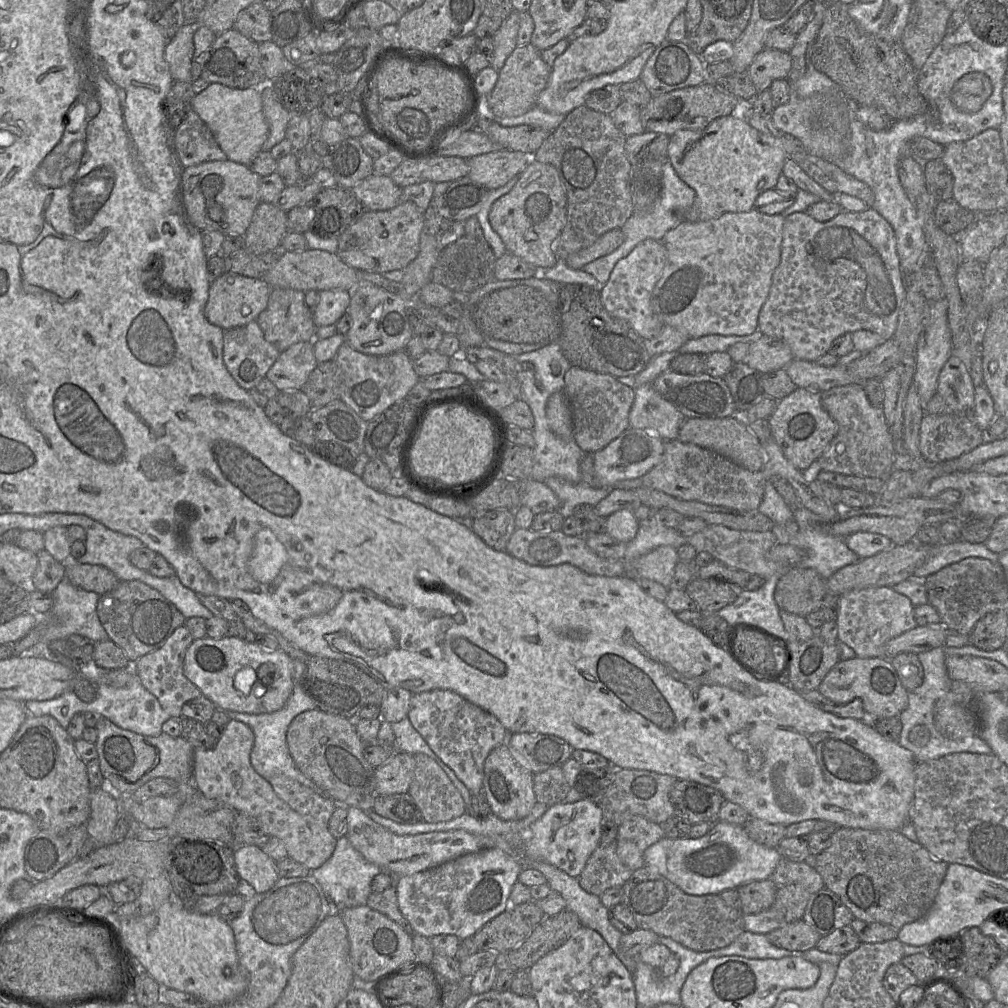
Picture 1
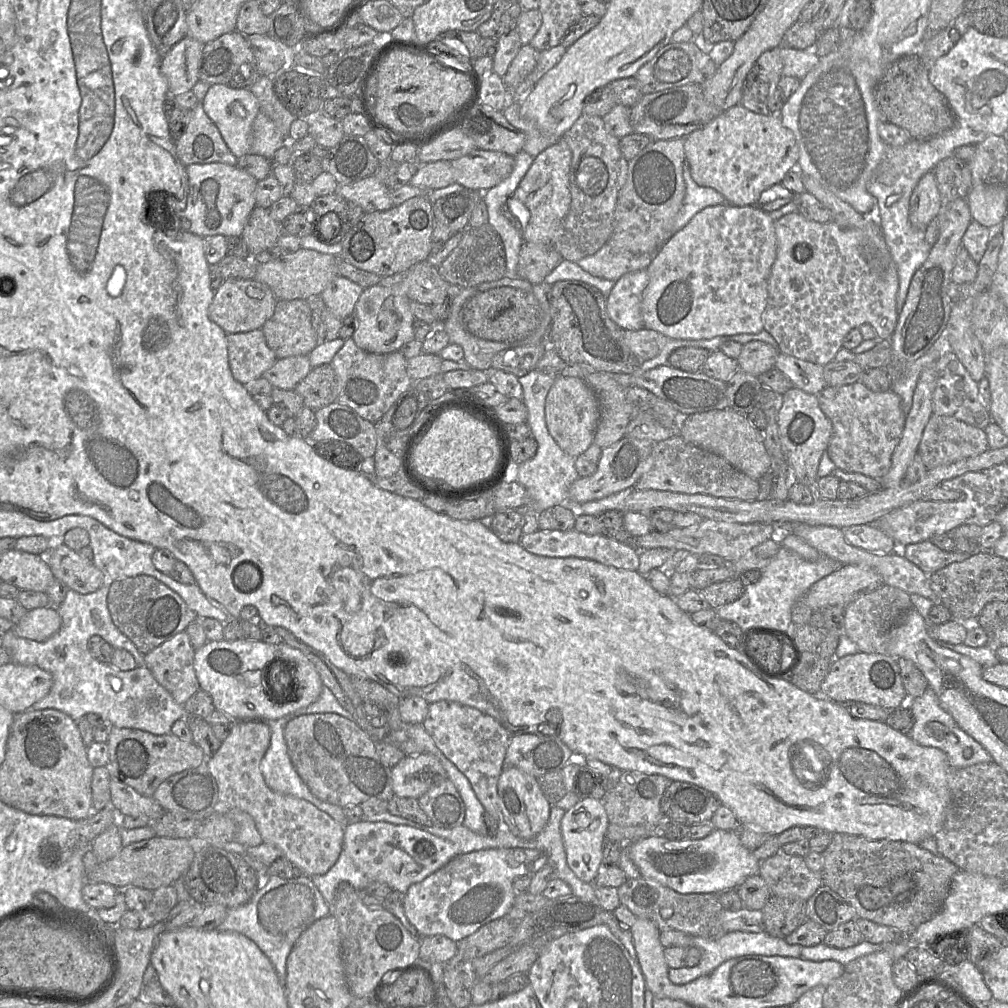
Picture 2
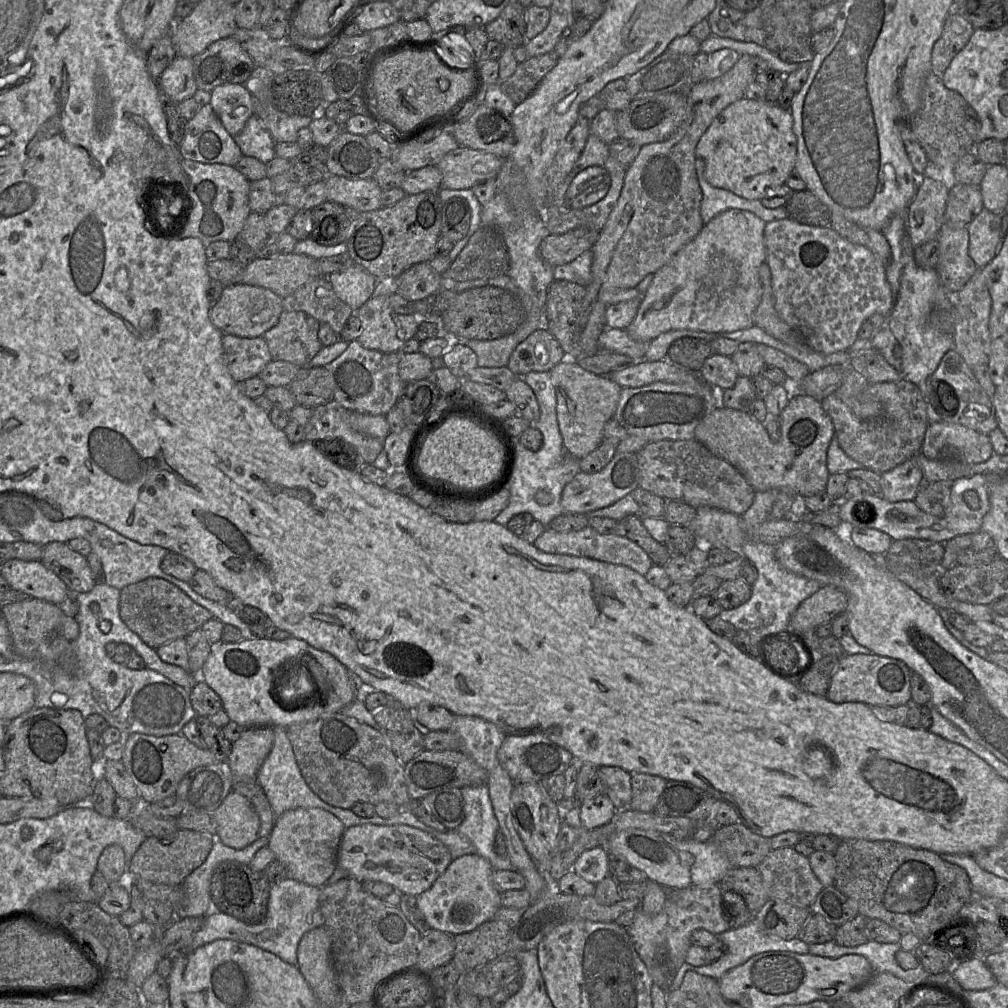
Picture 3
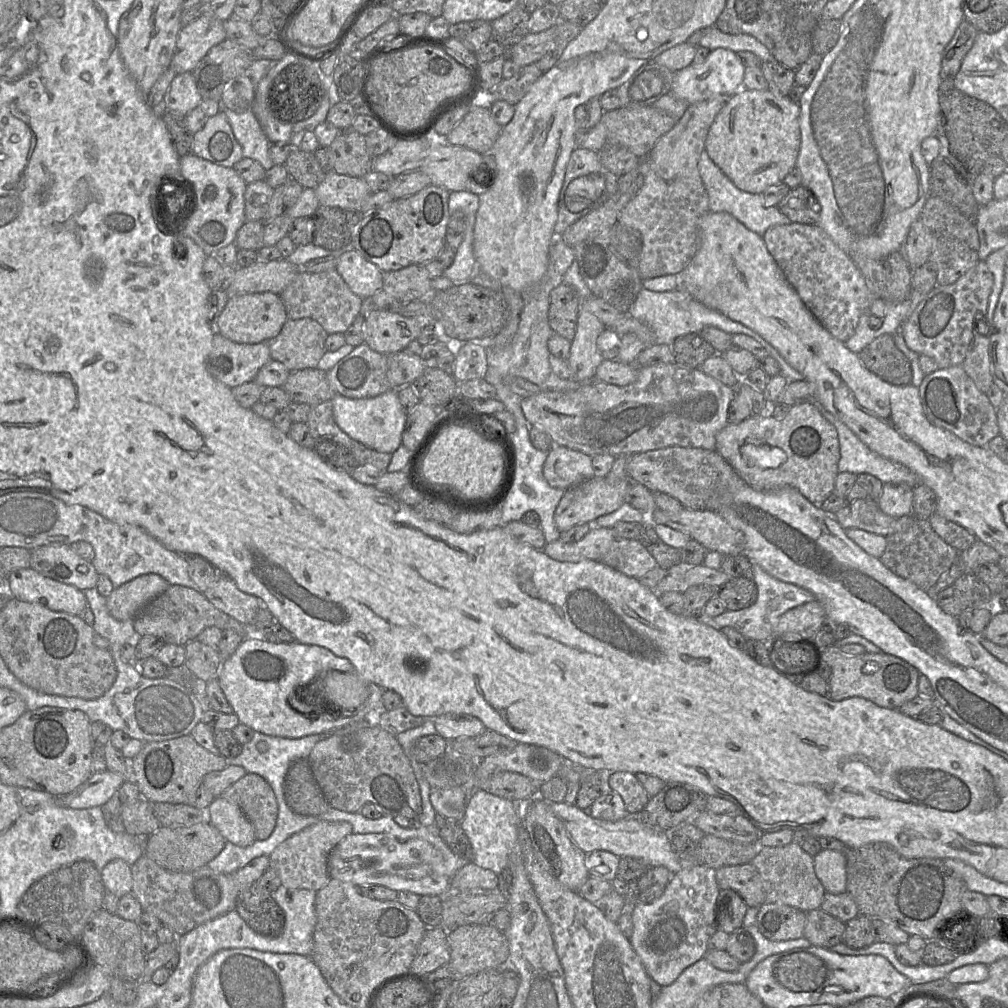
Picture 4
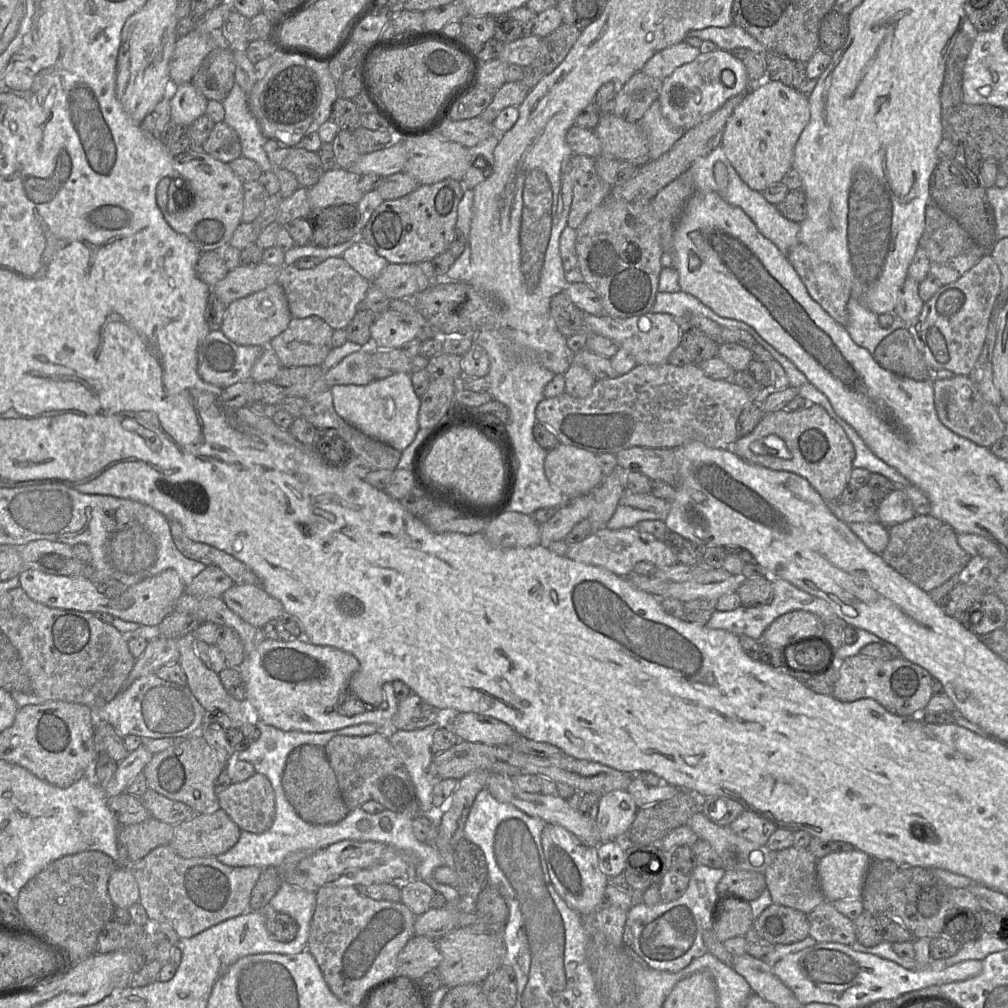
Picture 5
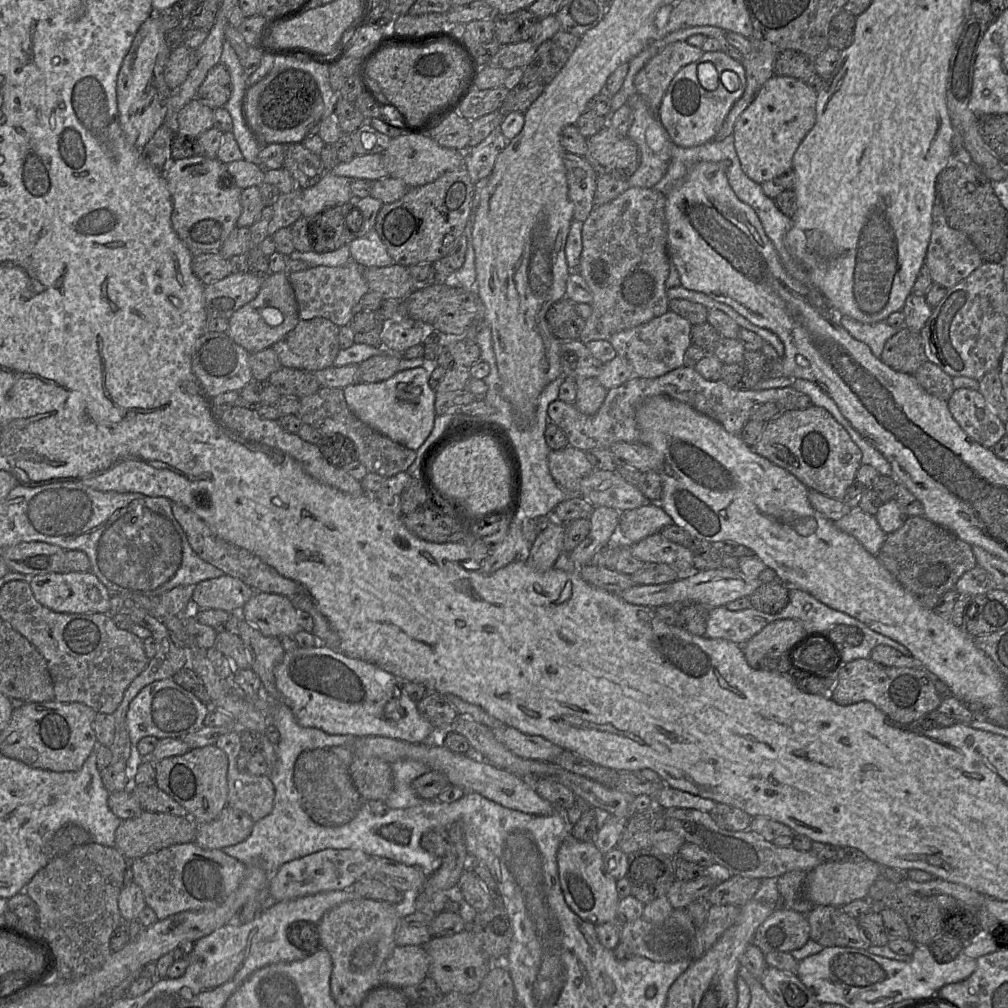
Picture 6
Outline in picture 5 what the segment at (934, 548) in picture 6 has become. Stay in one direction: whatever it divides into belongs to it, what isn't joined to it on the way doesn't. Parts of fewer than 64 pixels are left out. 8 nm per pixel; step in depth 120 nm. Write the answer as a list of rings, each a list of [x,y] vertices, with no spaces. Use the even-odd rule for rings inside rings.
[[[914,515],[911,519],[888,528],[889,542],[882,559],[898,573],[925,592],[942,585],[959,574],[972,558],[957,542],[957,533],[931,515]]]

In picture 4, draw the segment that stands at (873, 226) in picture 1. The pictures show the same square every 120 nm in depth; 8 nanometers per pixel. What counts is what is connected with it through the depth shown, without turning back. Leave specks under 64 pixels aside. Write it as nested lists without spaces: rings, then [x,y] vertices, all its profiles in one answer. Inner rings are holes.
[[[775,225],[762,238],[806,307],[834,338],[845,343],[854,334],[860,316],[877,298],[853,260],[817,225]]]

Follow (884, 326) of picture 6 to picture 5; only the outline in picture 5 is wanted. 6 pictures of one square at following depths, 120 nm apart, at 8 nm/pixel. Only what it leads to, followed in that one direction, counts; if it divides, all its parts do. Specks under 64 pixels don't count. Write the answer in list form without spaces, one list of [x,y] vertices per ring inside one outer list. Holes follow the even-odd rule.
[[[854,297],[849,298],[847,312],[848,322],[845,328],[849,336],[854,343],[865,348],[871,355],[879,342],[895,330],[893,327],[881,327],[878,315],[868,310]]]

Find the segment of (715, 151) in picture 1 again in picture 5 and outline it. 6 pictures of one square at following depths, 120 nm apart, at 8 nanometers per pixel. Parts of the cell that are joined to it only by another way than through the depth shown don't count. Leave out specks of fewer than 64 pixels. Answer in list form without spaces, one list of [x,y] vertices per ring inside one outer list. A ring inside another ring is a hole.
[[[764,80],[751,83],[750,90],[729,117],[720,146],[751,189],[763,192],[781,181],[793,166],[795,145],[810,120],[808,98],[782,82]]]

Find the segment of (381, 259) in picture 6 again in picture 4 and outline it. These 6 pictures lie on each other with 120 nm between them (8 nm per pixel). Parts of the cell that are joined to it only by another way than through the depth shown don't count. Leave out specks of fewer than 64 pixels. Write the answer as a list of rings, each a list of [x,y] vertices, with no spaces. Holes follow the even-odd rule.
[[[355,249],[337,258],[336,271],[349,289],[362,299],[370,298],[383,288],[383,272]]]

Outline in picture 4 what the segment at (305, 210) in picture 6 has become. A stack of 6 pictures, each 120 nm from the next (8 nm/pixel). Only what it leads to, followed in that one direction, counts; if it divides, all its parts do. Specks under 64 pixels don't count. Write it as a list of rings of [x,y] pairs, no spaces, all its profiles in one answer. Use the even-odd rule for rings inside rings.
[[[325,171],[321,182],[314,188],[320,206],[339,207],[358,211],[370,194],[370,189],[362,177]]]

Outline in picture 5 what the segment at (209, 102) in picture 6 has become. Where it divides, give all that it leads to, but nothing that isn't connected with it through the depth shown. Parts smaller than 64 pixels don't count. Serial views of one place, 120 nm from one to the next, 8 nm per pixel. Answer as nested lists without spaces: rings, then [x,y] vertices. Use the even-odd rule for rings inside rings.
[[[215,48],[203,60],[192,84],[206,99],[223,101],[235,83],[235,59],[230,48]]]

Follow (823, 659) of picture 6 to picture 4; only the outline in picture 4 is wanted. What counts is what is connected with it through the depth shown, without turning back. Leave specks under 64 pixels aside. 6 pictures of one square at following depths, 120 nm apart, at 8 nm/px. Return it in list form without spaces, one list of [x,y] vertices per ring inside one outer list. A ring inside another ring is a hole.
[[[785,642],[779,644],[770,656],[773,667],[783,674],[814,671],[821,662],[819,649],[810,643]]]

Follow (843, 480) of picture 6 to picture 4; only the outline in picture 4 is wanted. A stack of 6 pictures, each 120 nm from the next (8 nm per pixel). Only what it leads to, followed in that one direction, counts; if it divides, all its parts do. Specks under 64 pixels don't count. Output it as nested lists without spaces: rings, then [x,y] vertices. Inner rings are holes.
[[[813,401],[797,403],[784,411],[782,416],[774,417],[765,412],[752,415],[738,424],[729,423],[717,434],[715,451],[750,487],[760,491],[783,487],[795,488],[815,506],[820,506],[833,493],[835,479],[839,473],[840,448],[837,430]]]

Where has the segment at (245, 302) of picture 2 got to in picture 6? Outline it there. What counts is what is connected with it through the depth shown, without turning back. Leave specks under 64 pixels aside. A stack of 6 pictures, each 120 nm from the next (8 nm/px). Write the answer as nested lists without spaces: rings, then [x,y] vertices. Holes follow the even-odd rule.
[[[287,272],[270,273],[263,278],[258,294],[228,319],[227,335],[250,354],[262,351],[284,338],[300,321],[298,305]]]

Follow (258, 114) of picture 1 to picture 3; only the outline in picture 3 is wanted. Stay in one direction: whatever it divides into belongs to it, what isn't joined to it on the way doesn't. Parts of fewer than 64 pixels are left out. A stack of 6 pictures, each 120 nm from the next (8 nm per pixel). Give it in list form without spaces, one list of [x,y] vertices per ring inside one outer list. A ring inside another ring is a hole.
[[[223,84],[211,91],[209,104],[231,136],[253,115],[252,97],[243,84]]]

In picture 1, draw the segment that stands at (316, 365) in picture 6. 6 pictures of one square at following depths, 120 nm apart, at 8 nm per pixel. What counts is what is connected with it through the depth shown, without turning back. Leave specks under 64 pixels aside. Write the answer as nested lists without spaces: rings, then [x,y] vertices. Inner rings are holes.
[[[272,288],[267,307],[259,314],[256,322],[260,326],[264,337],[279,352],[289,348],[291,345],[313,341],[315,339],[316,325],[312,310],[305,303],[305,292],[289,288]]]

